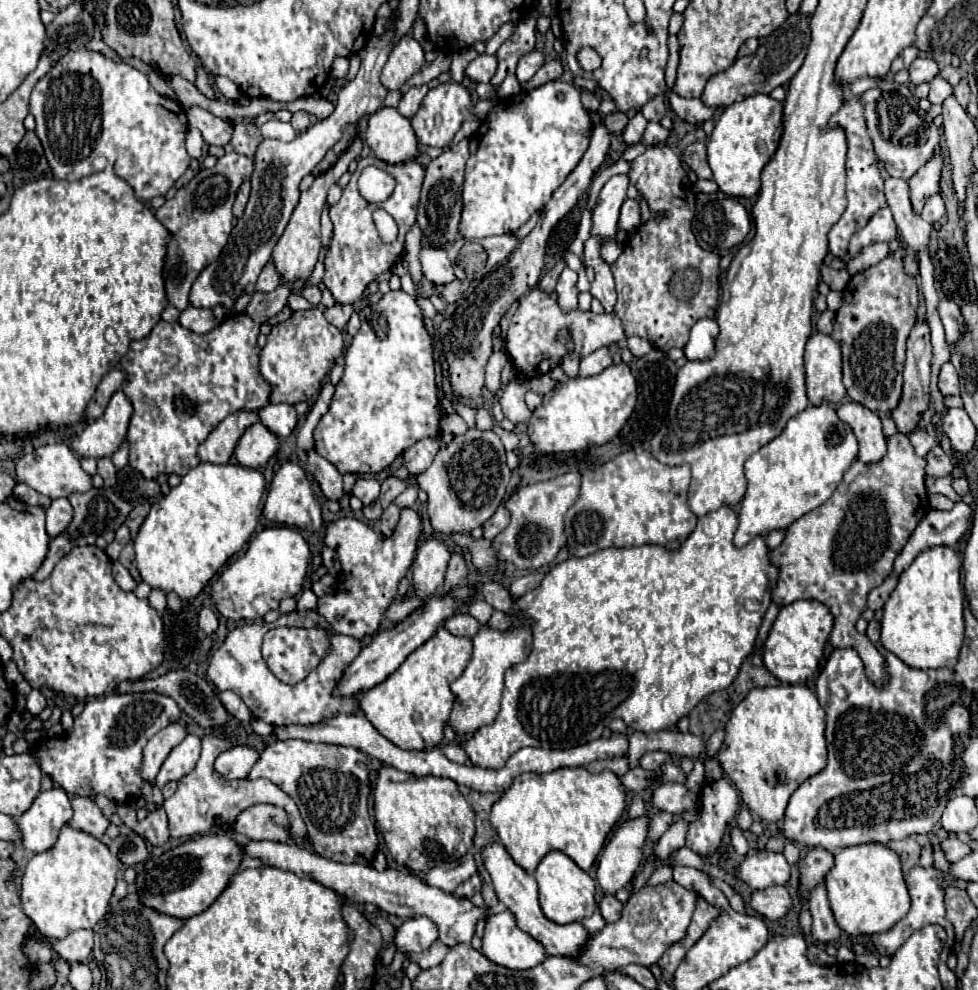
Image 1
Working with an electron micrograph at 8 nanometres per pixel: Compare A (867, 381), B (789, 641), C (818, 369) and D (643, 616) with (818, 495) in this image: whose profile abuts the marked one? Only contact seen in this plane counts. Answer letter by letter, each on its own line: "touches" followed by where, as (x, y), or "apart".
A: apart
B: apart
C: touches (822, 402)
D: touches (736, 530)

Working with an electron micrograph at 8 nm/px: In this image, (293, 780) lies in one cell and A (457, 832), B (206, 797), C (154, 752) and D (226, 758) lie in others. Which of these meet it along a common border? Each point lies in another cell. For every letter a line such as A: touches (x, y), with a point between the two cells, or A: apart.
A: touches (370, 807)
B: touches (289, 796)
C: apart
D: touches (253, 763)

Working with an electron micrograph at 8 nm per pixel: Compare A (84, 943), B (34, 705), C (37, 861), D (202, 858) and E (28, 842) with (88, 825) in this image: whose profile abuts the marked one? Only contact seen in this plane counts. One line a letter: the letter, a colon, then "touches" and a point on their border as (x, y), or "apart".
A: apart
B: apart
C: touches (84, 831)
D: apart
E: touches (72, 809)

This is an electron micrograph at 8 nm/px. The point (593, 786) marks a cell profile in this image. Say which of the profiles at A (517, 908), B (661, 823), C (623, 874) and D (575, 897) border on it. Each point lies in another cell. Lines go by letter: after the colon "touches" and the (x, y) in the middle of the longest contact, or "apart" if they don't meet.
A: touches (512, 858)
B: apart
C: touches (605, 841)
D: touches (566, 855)

